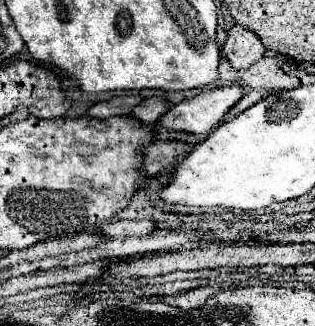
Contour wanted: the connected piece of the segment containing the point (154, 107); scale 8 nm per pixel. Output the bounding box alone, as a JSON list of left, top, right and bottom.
[129,98,167,126]

